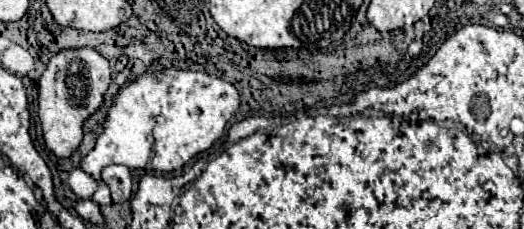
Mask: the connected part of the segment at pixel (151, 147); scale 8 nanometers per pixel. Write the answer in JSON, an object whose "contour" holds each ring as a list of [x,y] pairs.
{"contour":[[[165,68],[161,72],[143,72],[135,80],[127,82],[119,88],[113,98],[113,104],[105,116],[103,132],[95,140],[95,148],[83,158],[81,168],[99,178],[99,174],[109,164],[123,164],[127,168],[139,170],[157,170],[157,172],[173,172],[183,168],[191,158],[201,152],[207,152],[221,136],[231,120],[231,116],[239,110],[241,100],[237,88],[217,76],[207,72],[193,72],[193,70],[179,70],[179,68]]]}

